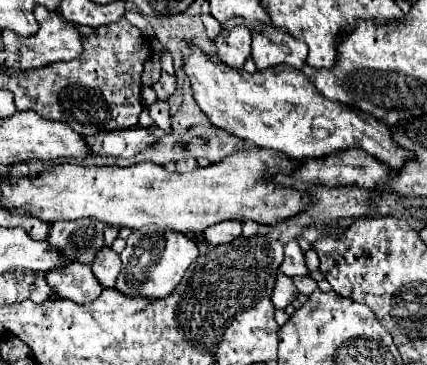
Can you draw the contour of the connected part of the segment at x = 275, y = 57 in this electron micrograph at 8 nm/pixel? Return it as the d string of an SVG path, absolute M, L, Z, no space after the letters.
M267 30L267 34L253 34L253 54L257 70L267 70L279 64L301 70L307 60L307 44L283 34L283 30Z

